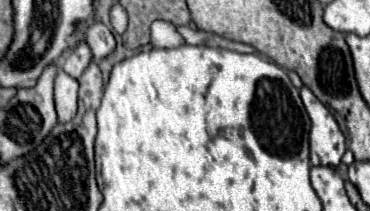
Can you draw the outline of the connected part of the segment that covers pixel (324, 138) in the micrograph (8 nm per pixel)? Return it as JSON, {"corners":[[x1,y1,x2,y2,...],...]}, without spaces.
{"corners":[[300,88,302,104,310,116,310,162,312,166,338,166,346,150,344,134,340,132,334,116,312,94,310,88]]}

